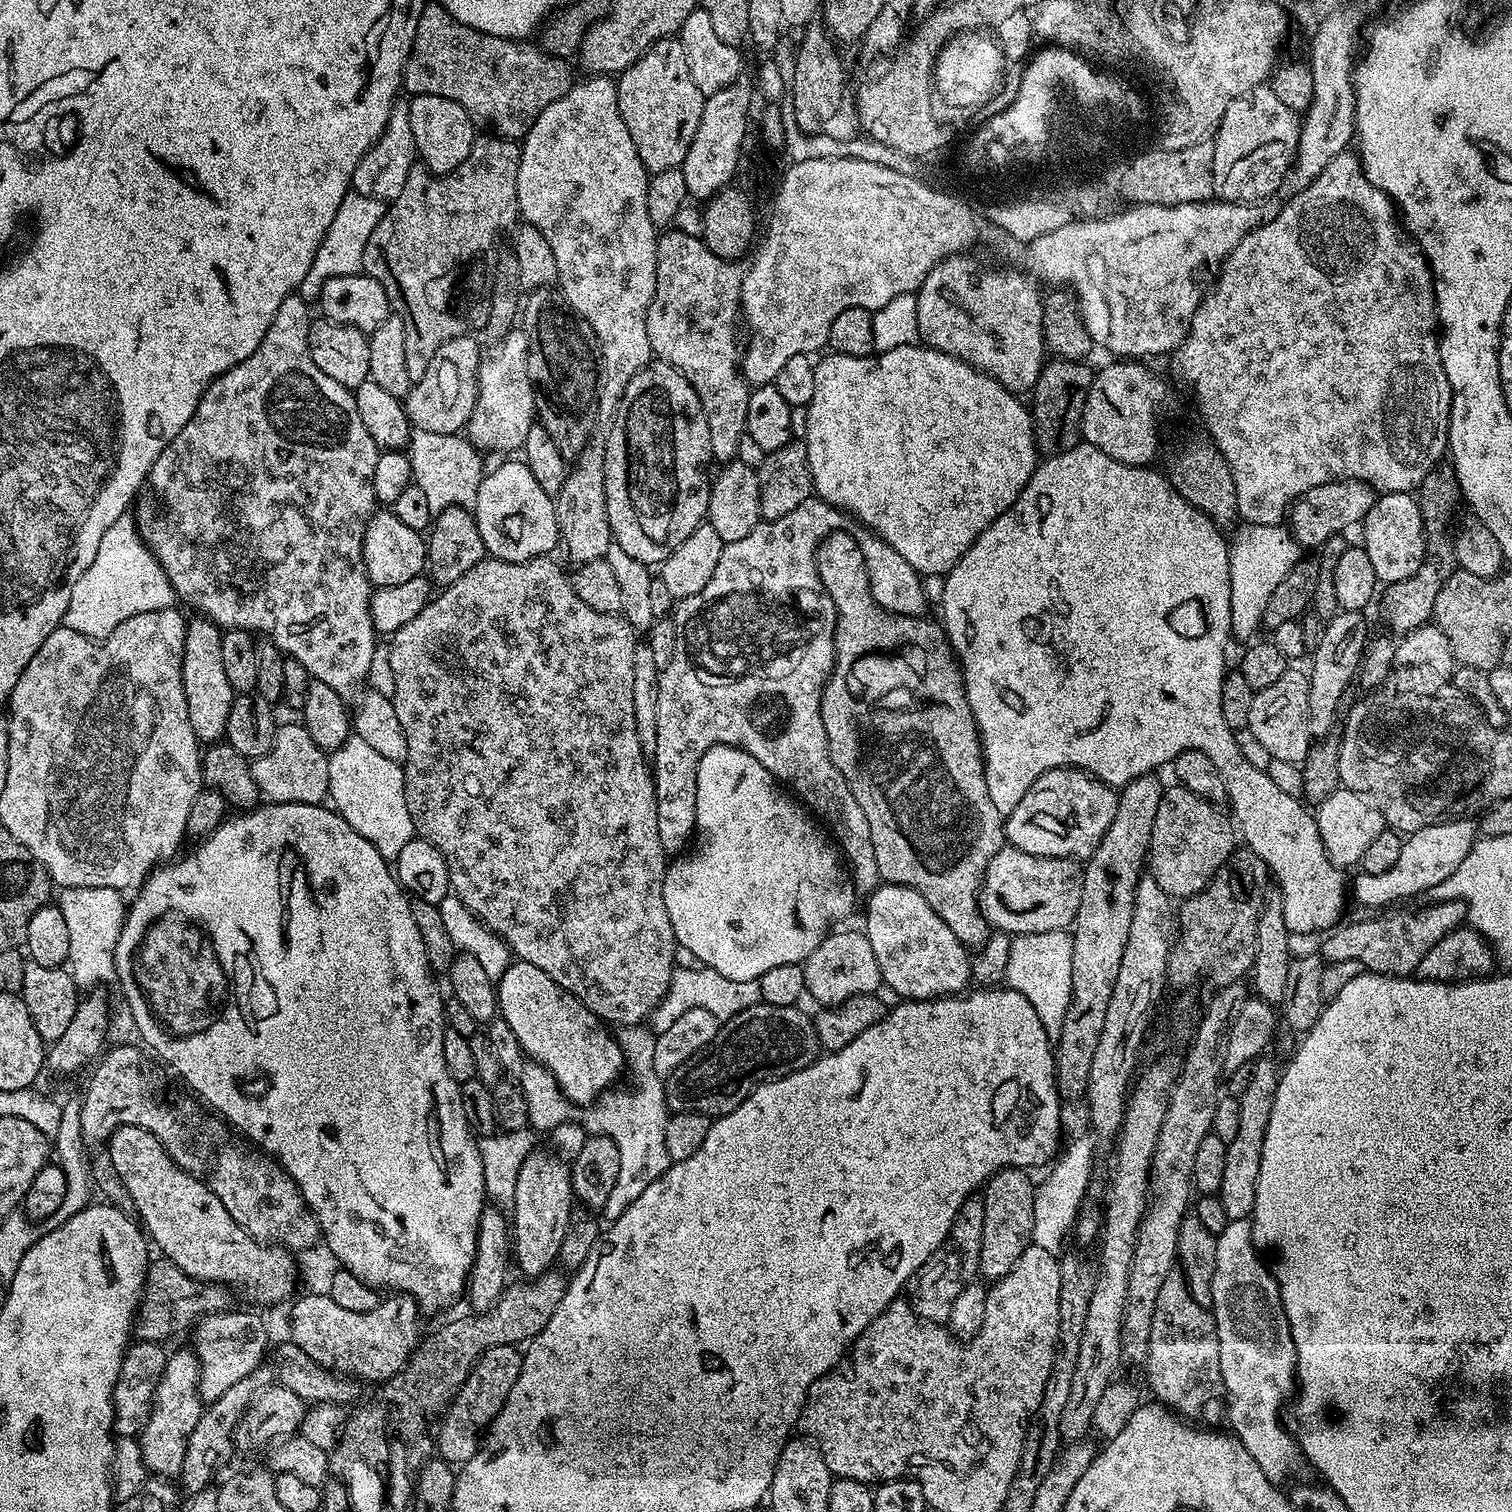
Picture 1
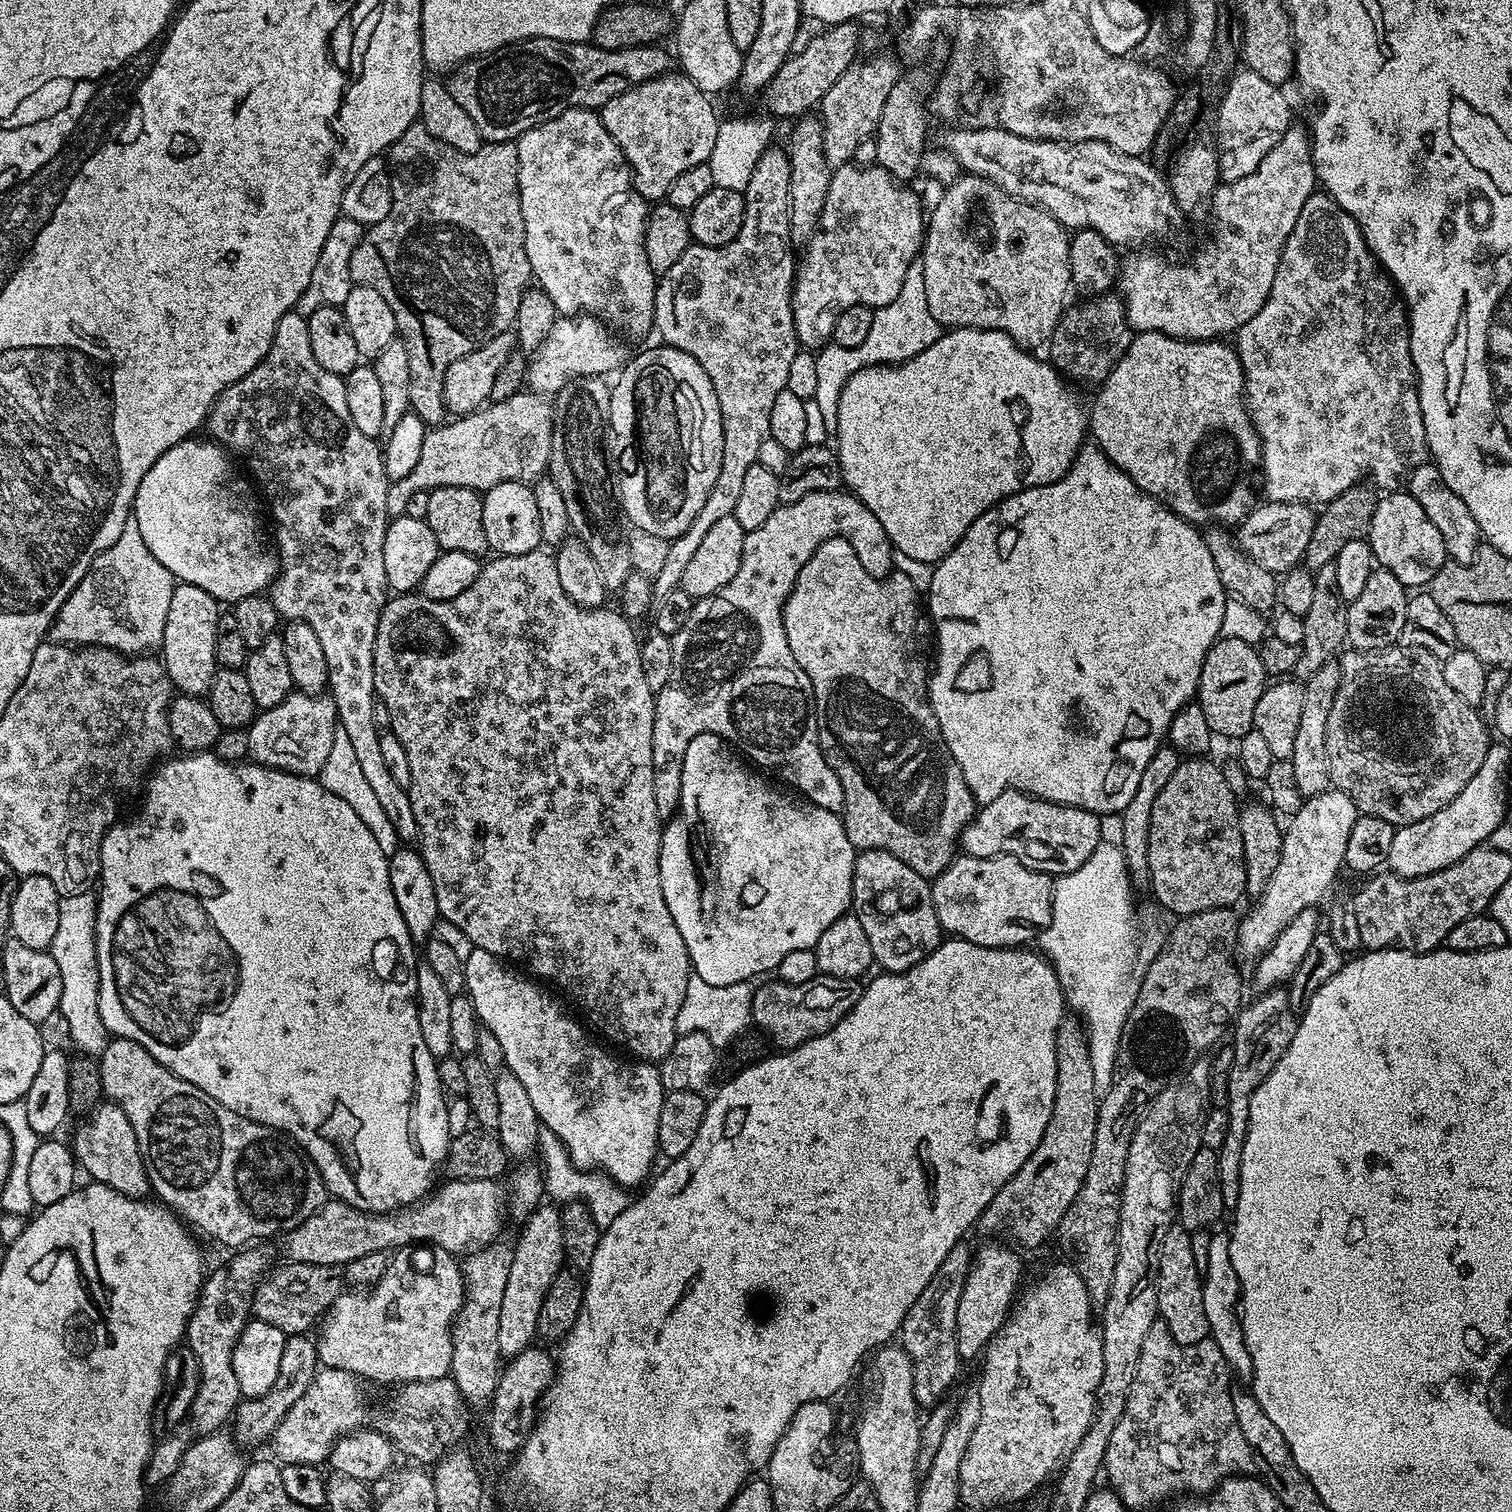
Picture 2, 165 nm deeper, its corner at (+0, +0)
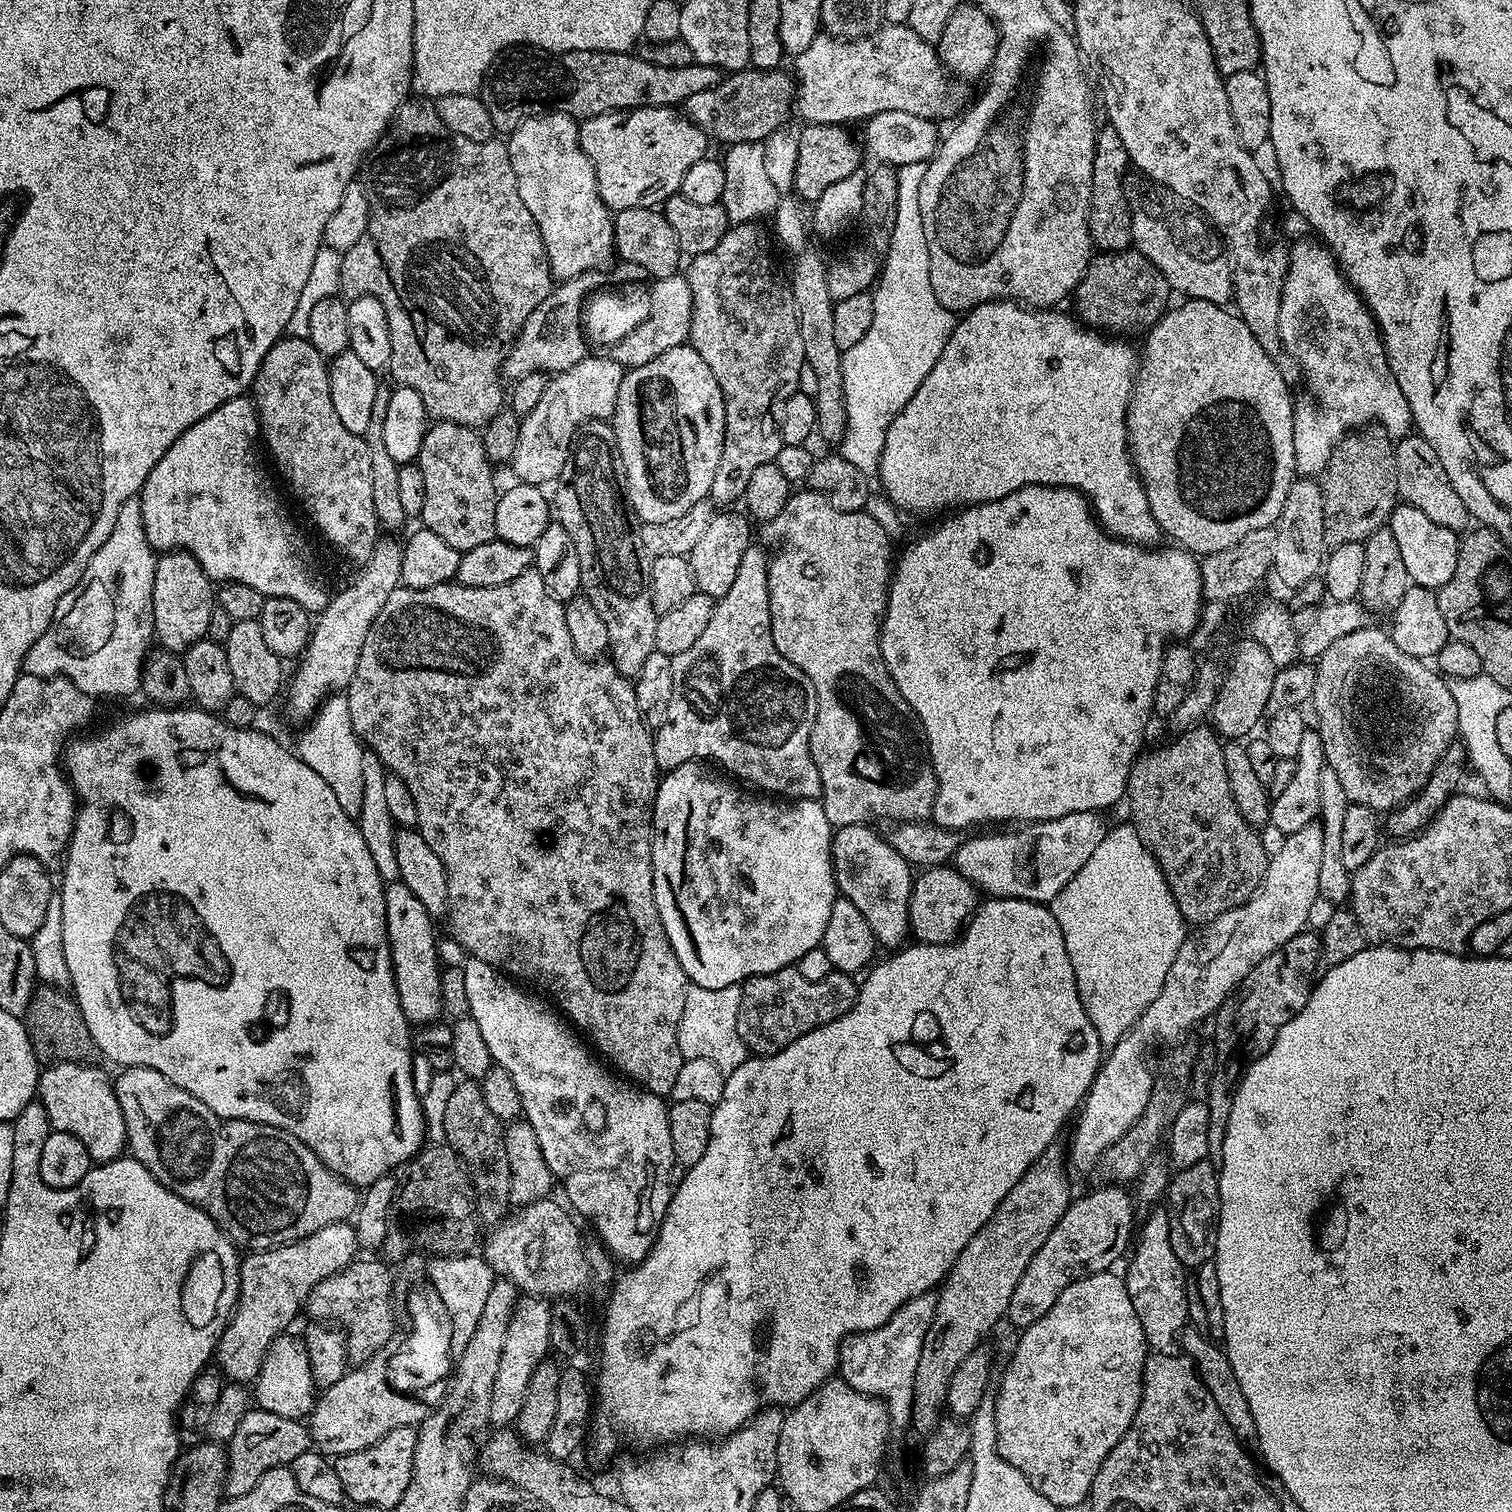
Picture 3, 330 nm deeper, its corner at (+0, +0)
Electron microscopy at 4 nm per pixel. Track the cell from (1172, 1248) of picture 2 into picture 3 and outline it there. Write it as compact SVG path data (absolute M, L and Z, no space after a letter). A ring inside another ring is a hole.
M1156 1206L1149 1212L1152 1213L1145 1218L1144 1225L1141 1228L1139 1225L1138 1239L1131 1253L1132 1261L1128 1264L1128 1276L1125 1275L1123 1281L1128 1288L1130 1302L1134 1302L1138 1322L1142 1322L1149 1349L1174 1356L1181 1351L1181 1332L1190 1324L1186 1302L1186 1269L1178 1254L1174 1254L1174 1246L1170 1246L1174 1221L1169 1209Z

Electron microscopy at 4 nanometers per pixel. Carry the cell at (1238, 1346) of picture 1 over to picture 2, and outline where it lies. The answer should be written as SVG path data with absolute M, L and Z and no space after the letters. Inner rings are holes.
M1227 1231L1212 1232L1210 1238L1210 1258L1206 1262L1206 1270L1202 1274L1204 1289L1202 1290L1202 1306L1206 1306L1206 1322L1208 1323L1208 1335L1214 1342L1218 1342L1218 1350L1222 1350L1222 1358L1226 1358L1229 1369L1237 1377L1251 1377L1252 1363L1250 1354L1244 1345L1242 1330L1240 1329L1240 1317L1238 1315L1238 1301L1240 1298L1240 1283L1234 1274L1234 1266L1230 1262L1230 1250Z

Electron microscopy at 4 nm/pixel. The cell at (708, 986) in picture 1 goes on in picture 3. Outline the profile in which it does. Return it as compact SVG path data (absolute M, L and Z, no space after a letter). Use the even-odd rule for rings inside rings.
M689 983L676 1039L678 1050L685 1060L707 1058L727 1074L749 1059L748 1047L742 1042L742 1034L738 1034L740 990L740 984L722 986L722 990L706 990L706 986Z

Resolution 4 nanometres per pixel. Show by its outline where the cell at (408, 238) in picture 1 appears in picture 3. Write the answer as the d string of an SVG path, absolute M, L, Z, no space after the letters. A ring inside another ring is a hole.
M409 98L401 104L379 142L367 153L362 165L362 183L370 206L370 222L366 226L366 234L362 234L362 238L358 238L358 242L354 242L354 246L350 246L350 250L342 255L340 290L348 298L373 296L378 298L378 302L382 302L382 306L386 306L386 322L390 322L392 347L388 363L390 373L392 372L397 385L415 390L433 421L458 422L458 426L482 430L492 421L494 414L505 407L506 388L503 388L505 385L502 383L504 359L512 349L526 318L530 318L533 310L554 291L554 277L548 265L542 234L530 210L526 210L522 194L518 194L518 182L514 178L514 166L510 166L507 143L500 138L470 142L470 138L462 138L462 134L451 132L446 122L438 118L438 110L431 99L419 99Z

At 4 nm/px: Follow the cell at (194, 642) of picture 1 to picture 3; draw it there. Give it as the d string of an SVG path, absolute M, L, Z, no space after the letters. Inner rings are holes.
M168 550L157 555L154 570L154 606L155 639L160 640L159 647L169 652L182 654L199 640L205 639L210 626L210 614L214 607L214 584L196 558L183 550Z

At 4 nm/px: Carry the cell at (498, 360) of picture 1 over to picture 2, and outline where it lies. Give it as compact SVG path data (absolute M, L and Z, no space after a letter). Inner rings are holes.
M581 314L575 318L560 316L550 334L546 334L546 342L531 353L526 364L526 384L531 391L541 394L559 393L565 384L586 376L607 377L607 372L615 373L625 363L624 348L608 336L603 323L595 316Z

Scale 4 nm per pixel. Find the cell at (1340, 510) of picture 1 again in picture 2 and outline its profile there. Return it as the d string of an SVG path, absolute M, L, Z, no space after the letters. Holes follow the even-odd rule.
M1260 502L1252 509L1252 512L1245 520L1238 525L1239 548L1249 555L1258 566L1264 566L1266 570L1275 574L1285 574L1297 567L1303 561L1306 554L1306 546L1310 546L1310 534L1314 523L1314 512L1311 512L1309 505L1304 502Z

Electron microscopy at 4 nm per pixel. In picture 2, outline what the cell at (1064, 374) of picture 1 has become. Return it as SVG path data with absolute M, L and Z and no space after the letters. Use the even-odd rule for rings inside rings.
M1105 294L1099 298L1084 298L1081 301L1081 304L1073 303L1065 307L1056 329L1052 332L1046 352L1049 352L1047 355L1052 367L1069 381L1085 380L1086 383L1096 386L1106 379L1110 370L1114 370L1118 358L1126 354L1134 332L1128 326L1126 305L1119 295Z

